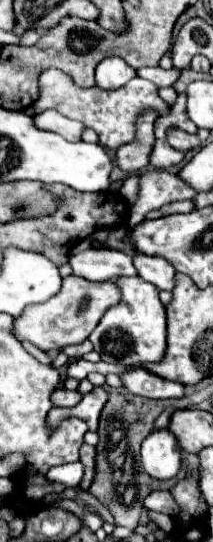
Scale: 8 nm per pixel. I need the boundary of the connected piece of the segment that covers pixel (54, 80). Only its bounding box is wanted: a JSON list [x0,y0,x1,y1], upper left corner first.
[33,68,169,150]

